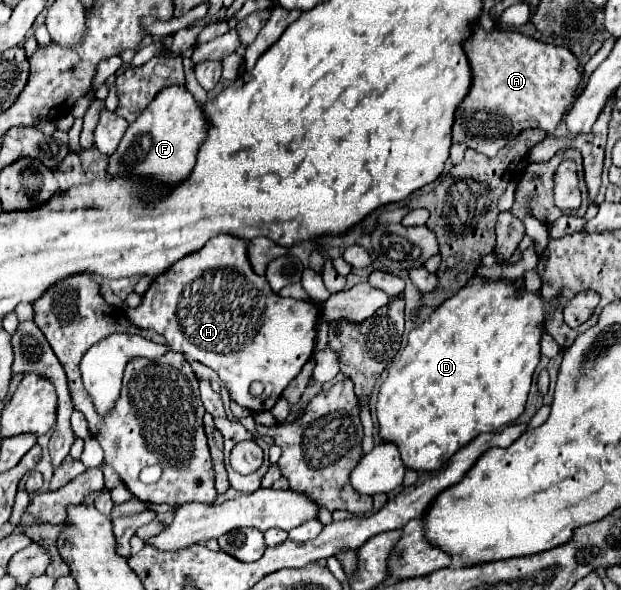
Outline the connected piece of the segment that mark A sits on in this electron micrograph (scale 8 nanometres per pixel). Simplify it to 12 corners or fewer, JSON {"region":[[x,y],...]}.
{"region":[[480,25],[452,141],[494,157],[554,133],[584,69],[568,47]]}

